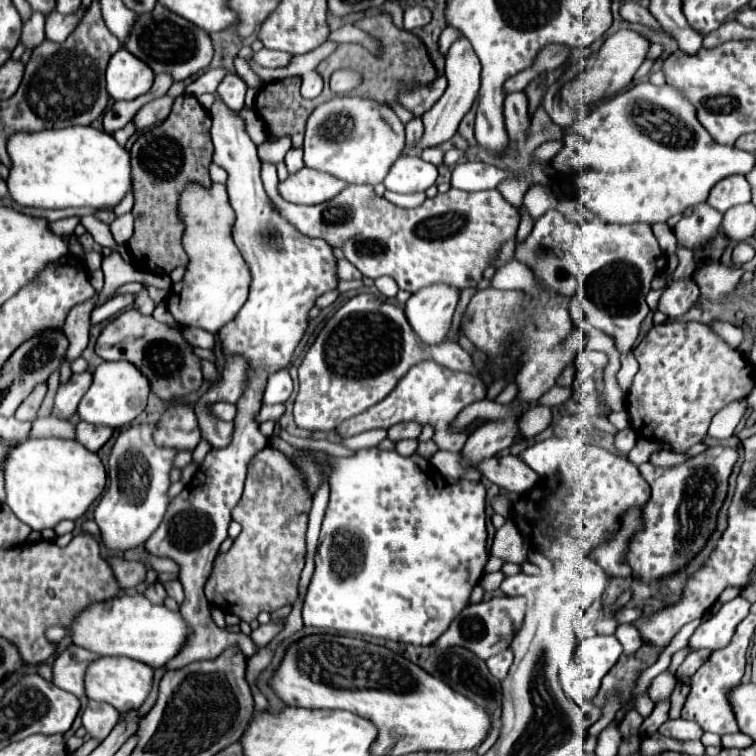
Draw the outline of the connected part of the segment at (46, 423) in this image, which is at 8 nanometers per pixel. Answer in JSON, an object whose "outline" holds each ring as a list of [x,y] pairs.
{"outline":[[[54,416],[36,420],[32,424],[32,438],[42,438],[42,436],[54,436],[54,438],[66,438],[66,440],[76,440],[76,428],[68,420],[56,420]]]}

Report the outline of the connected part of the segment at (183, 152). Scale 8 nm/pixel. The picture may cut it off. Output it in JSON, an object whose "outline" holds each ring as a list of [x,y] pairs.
{"outline":[[[182,94],[176,98],[170,116],[162,124],[140,134],[134,142],[130,150],[134,180],[134,234],[126,248],[136,270],[142,268],[150,274],[170,274],[176,266],[188,264],[188,256],[180,242],[184,224],[178,220],[176,202],[182,188],[190,180],[210,186],[208,166],[214,152],[209,133],[211,126],[211,116],[200,106],[200,102],[190,94]]]}

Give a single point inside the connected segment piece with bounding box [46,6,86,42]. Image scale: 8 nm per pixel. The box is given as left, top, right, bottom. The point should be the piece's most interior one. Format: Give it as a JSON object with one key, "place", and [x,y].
{"place":[58,26]}

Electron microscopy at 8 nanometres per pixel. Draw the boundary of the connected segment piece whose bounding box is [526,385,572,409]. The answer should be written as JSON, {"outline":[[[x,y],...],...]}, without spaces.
{"outline":[[[555,385],[550,391],[543,395],[536,403],[527,404],[527,409],[532,408],[536,405],[547,405],[550,407],[558,406],[563,404],[566,400],[570,398],[572,394],[571,388],[562,388]]]}

